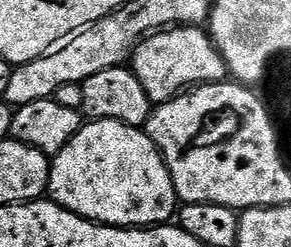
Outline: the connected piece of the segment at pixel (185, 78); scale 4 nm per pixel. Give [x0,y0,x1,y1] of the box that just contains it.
[131,27,227,105]

